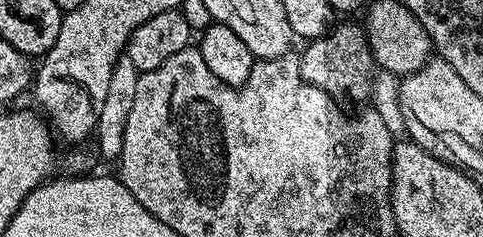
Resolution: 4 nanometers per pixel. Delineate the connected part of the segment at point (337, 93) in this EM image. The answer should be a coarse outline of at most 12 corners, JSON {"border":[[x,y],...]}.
{"border":[[331,29],[300,54],[302,79],[365,103],[375,65],[365,33]]}

